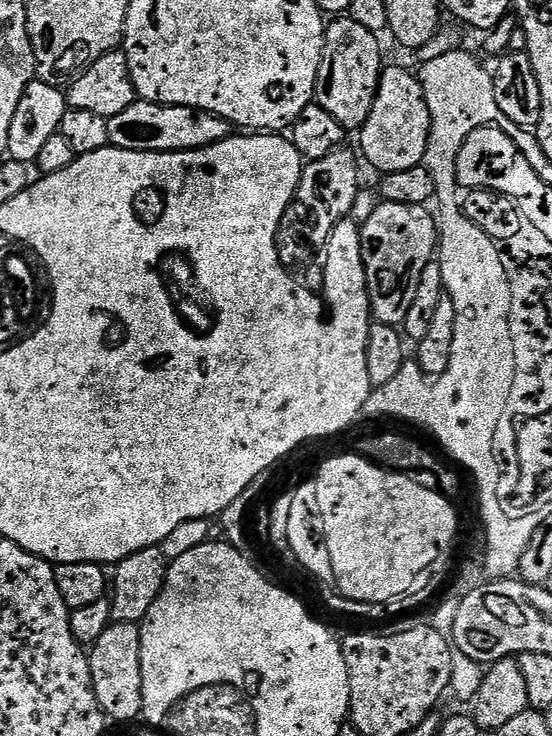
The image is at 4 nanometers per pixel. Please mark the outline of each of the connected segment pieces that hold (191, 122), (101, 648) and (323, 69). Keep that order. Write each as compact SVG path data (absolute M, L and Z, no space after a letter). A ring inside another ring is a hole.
M137 99L136 103L126 106L122 114L111 117L110 145L113 148L133 148L139 152L185 152L191 148L205 148L211 144L233 135L233 121L225 116L219 116L213 112L207 112L201 108L187 108L186 106L174 106L173 104L155 104L153 100Z
M113 622L91 645L88 652L90 674L94 682L94 692L104 711L105 717L112 720L140 720L142 706L142 638L141 625L136 622Z
M336 18L327 25L324 36L324 57L318 70L315 103L321 104L346 130L359 130L370 118L374 98L378 94L380 73L386 67L380 53L381 37L366 30L362 22L351 18Z

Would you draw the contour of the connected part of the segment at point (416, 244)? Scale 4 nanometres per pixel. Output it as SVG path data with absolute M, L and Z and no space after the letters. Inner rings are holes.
M380 202L380 205L368 216L368 221L363 221L360 229L360 245L364 254L364 269L366 270L366 280L368 282L368 301L372 307L372 314L375 322L393 324L395 326L403 325L406 314L410 314L410 306L414 302L414 297L418 295L418 282L422 282L422 274L426 266L433 263L434 253L438 248L438 220L435 215L428 213L429 209L422 204L397 204L389 202Z

